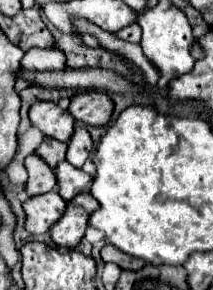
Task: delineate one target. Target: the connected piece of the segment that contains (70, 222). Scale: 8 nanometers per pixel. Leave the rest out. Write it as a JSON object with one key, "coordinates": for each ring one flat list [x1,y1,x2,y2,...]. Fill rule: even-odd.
{"coordinates":[[87,192,77,194,73,200,69,200,63,218,55,222,51,228,53,242,69,250,75,248,81,242,85,230,89,228,91,212,95,212,97,208,99,208,99,202]]}

